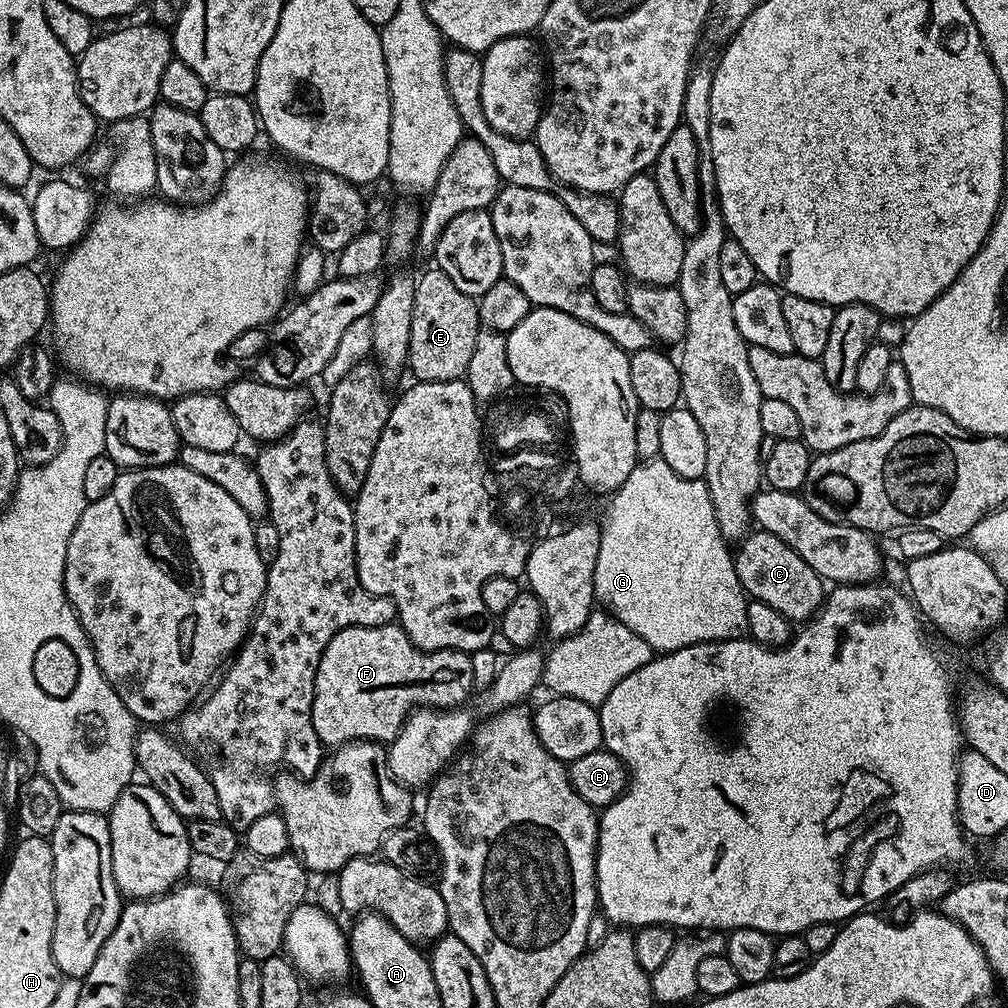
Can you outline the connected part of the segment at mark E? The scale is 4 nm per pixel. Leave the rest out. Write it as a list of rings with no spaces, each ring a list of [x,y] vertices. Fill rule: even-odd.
[[[429,266],[416,280],[414,314],[410,322],[407,371],[416,382],[450,382],[467,373],[474,354],[474,342],[482,325],[479,306],[473,297],[462,294],[441,268]]]

